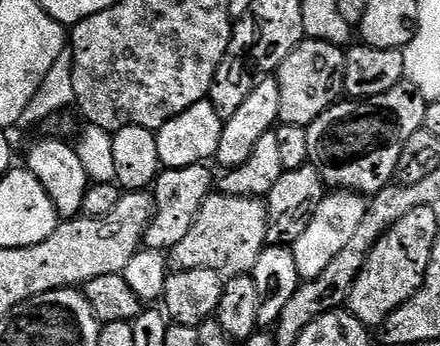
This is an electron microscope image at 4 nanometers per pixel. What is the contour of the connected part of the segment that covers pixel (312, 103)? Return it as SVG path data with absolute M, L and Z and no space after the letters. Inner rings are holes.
M303 39L279 62L277 79L281 90L279 118L284 124L309 125L344 95L346 51L338 44Z

